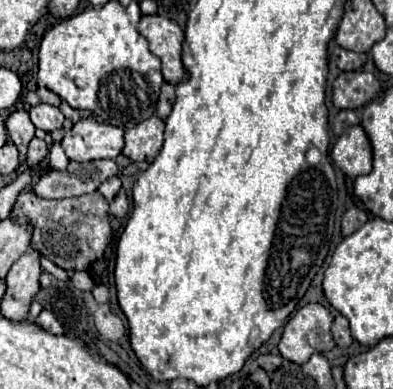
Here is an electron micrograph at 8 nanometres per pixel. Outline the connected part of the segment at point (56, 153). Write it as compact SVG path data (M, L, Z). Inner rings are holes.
M55 142L55 144L51 146L49 164L51 164L53 170L65 170L65 168L67 168L67 156L65 156L65 152L63 152L63 148L61 148L59 142Z

